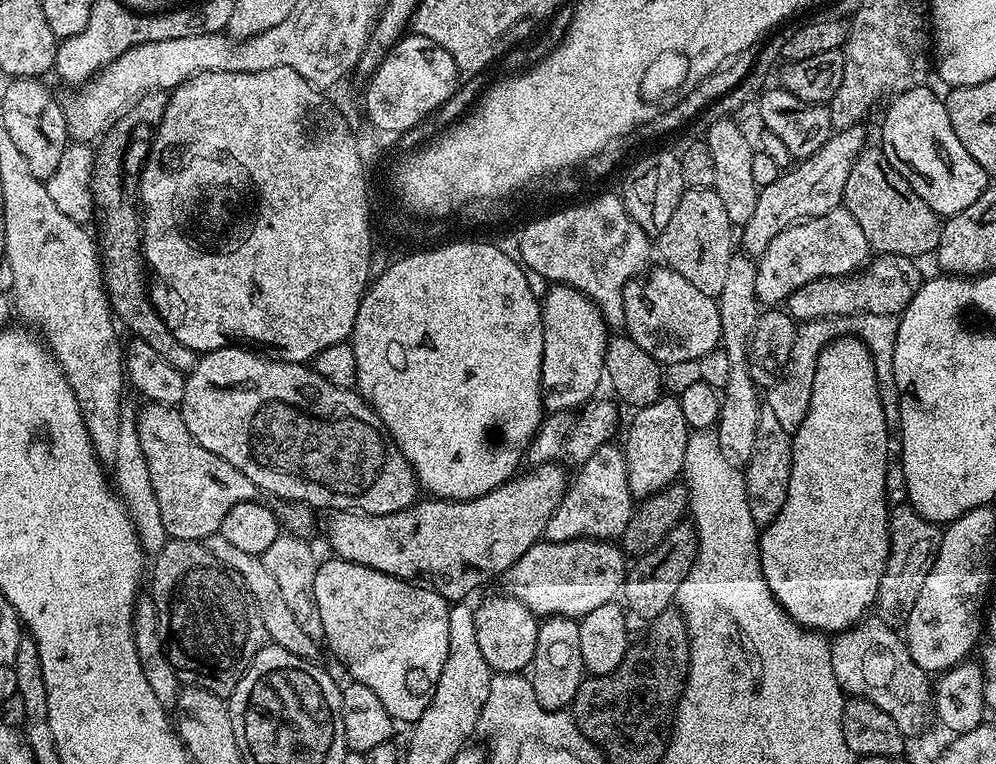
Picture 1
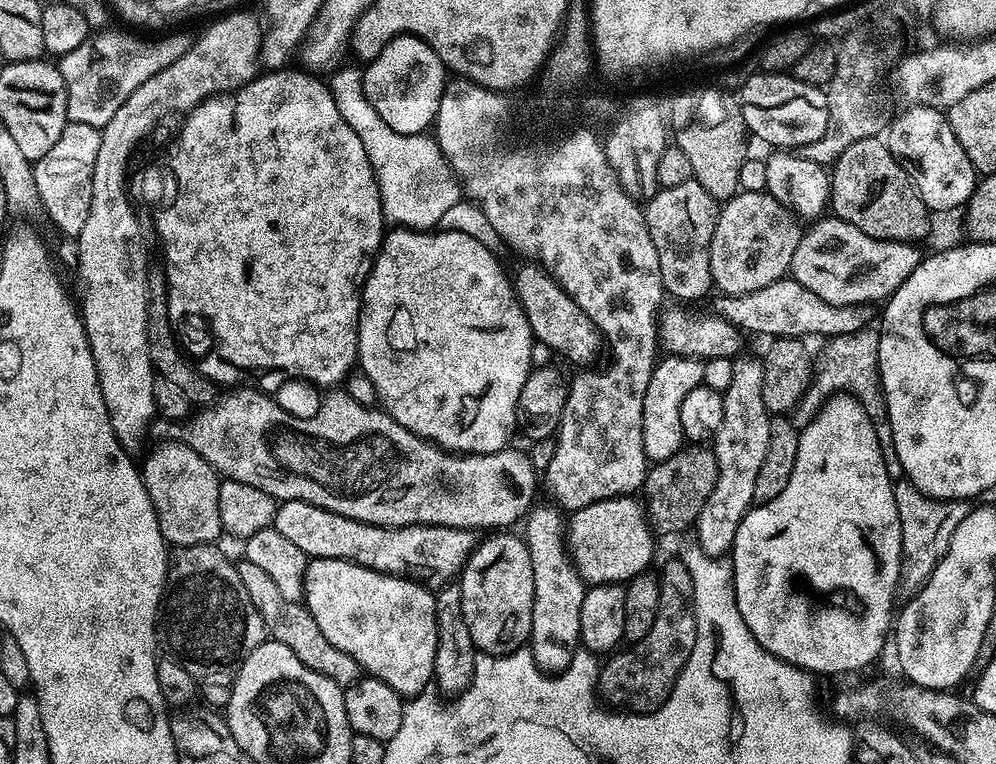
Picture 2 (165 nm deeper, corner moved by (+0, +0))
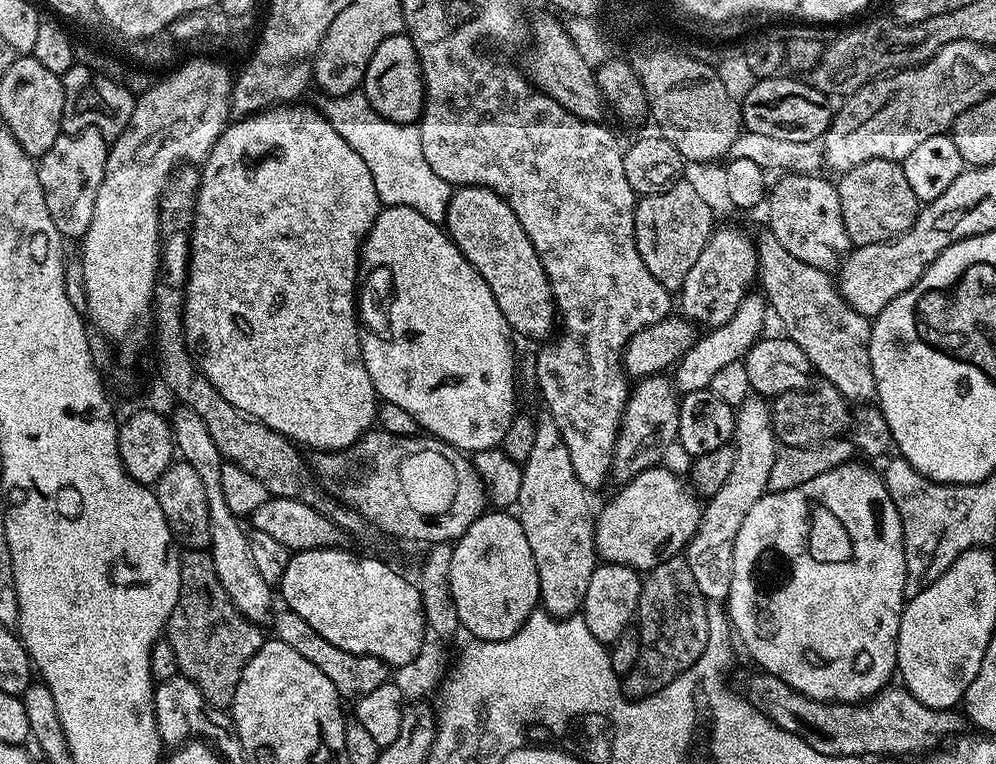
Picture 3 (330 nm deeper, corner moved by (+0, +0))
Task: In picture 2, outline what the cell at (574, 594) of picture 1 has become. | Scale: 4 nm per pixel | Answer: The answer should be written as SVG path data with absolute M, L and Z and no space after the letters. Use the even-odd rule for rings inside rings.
M615 496L571 513L566 524L566 547L576 573L585 585L624 584L643 573L652 560L652 538L645 509L639 499Z

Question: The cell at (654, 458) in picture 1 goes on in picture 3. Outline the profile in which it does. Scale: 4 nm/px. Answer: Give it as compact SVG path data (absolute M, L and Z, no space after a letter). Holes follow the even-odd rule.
M760 294L745 296L738 310L734 310L731 320L722 326L709 328L686 350L686 354L674 365L674 383L681 393L708 389L710 381L722 366L730 366L730 362L744 359L744 355L756 345L756 341L765 335L764 323L770 318L770 307L767 299Z

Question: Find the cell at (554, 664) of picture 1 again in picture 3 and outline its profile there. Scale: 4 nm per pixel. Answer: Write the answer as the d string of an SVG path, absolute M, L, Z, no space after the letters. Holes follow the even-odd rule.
M544 414L536 420L534 434L534 450L530 450L530 458L523 461L522 486L516 499L518 519L522 530L526 530L526 542L530 542L530 554L534 554L534 566L538 570L540 583L540 604L543 611L551 616L563 618L577 615L584 607L586 586L590 586L590 574L594 574L598 557L596 555L596 516L592 504L588 501L589 489L578 482L578 474L574 474L574 466L570 463L570 450L566 450L566 442L562 442L562 434L553 422L551 415Z

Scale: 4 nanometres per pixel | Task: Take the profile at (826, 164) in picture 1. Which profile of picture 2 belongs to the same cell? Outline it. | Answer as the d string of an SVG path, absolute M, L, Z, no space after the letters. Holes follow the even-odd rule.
M741 190L723 201L716 217L716 229L712 239L712 283L717 289L721 288L724 291L725 297L762 290L762 286L770 286L770 282L785 279L789 275L794 250L798 250L802 227L800 228L801 221L795 215L780 216L780 212L782 205L767 190L762 192Z

